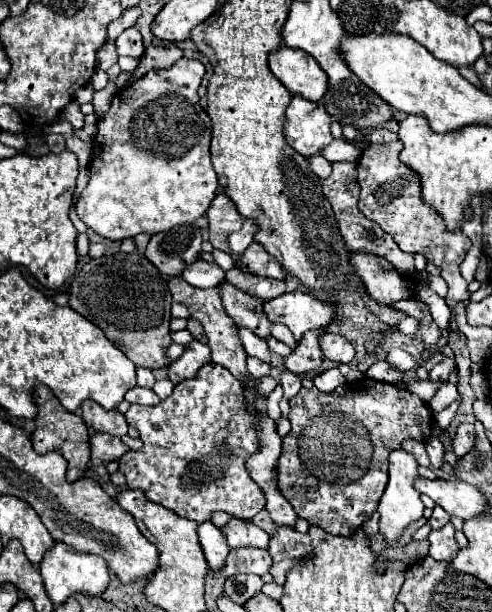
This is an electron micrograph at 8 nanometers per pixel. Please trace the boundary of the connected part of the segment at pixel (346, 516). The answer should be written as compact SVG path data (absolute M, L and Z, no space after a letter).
M375 379L349 381L331 393L321 393L315 387L309 391L301 389L293 399L289 399L289 405L291 431L283 437L283 455L277 465L281 473L279 491L299 517L309 521L309 525L321 527L329 535L349 535L377 511L377 503L387 487L387 457L393 449L401 447L409 437L419 441L427 441L431 437L433 417L427 403L407 389Z

